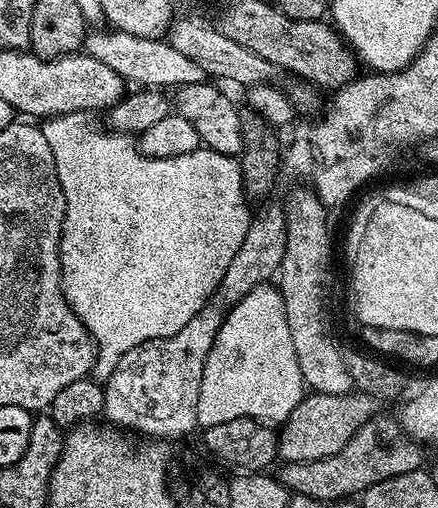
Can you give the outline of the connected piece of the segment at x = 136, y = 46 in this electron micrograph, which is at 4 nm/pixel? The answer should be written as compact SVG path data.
M98 27L89 30L83 48L85 54L109 66L125 82L136 83L132 85L148 89L178 89L186 84L203 83L206 79L204 71L194 61L183 56L164 39L136 37L134 34Z

